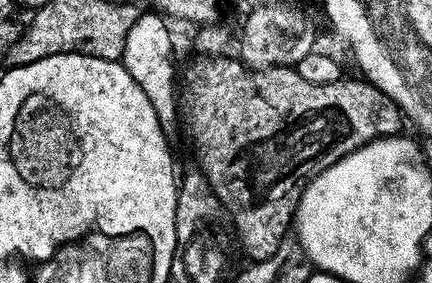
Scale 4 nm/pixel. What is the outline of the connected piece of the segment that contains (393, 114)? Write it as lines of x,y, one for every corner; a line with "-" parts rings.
227,54
222,55
213,55
211,57
200,57
197,58
197,63
193,65
192,68
189,69
188,72
183,72
182,75
182,91
188,94
188,99
192,104
188,107
188,131
192,134
192,147
196,150
196,159
200,164
198,164
198,170
201,175
204,177
204,182
207,183
208,188
212,190
212,193
216,195
221,201
222,205
226,210
228,210
228,214
232,216
232,226
234,228
234,235
235,238
238,240
240,238
240,243
244,246
244,251
246,254
249,255
249,260
252,261
259,261
262,259
269,259
270,256
277,251
280,247
281,243
285,242
286,236
284,235
287,233
289,234
290,231
290,224
293,222
294,216
296,214
296,206
300,204
300,198
302,197
302,193
307,189
314,179
317,179
319,175
321,175
326,168
330,165
334,165
338,160
342,157
346,157
350,154
351,151
357,151
359,147
365,147
366,144
371,143
374,139
379,139
385,135
398,135
401,134
402,128
400,126
403,123
406,123
405,116
402,114
400,107
398,104
393,101
390,97
386,97
386,93
382,93
376,86
372,83
365,81
363,78
357,77
357,79
348,79
348,77
341,78
339,83
331,83
330,85
314,85
311,81
304,80
299,73
297,73
295,67
261,67
259,69
253,69
247,67
244,63
240,62
239,58
232,57
232,59
228,59
229,56

